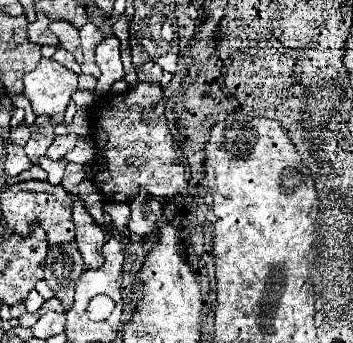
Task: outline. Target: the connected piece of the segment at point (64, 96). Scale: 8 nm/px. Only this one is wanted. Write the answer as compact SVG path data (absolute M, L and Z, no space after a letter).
M42 57L38 67L24 75L24 95L30 99L32 109L34 109L36 115L58 115L58 113L64 113L66 107L70 105L72 95L74 95L76 89L78 89L78 75L74 71L66 69L64 65L60 65L54 59Z

